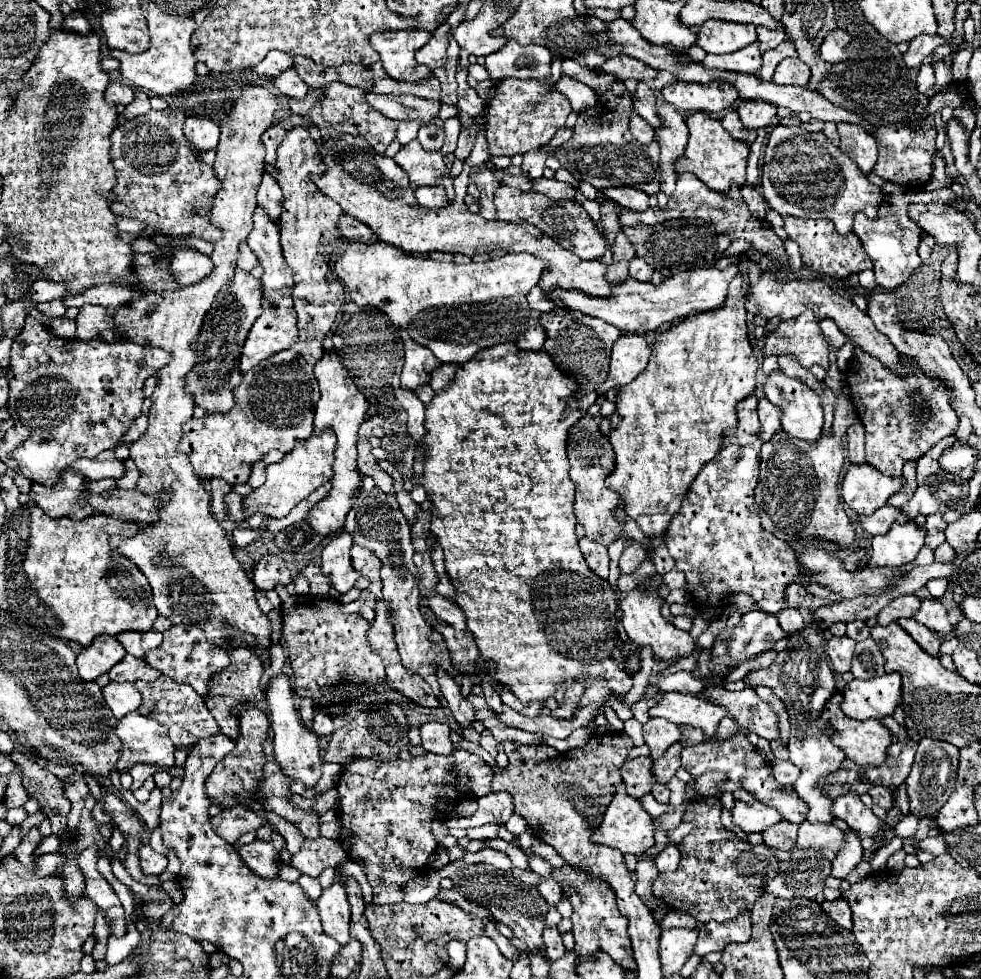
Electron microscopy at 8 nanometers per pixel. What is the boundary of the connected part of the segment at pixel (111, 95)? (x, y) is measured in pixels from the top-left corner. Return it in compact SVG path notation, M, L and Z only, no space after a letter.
M111 83L105 91L105 101L113 105L129 105L133 101L133 89L121 83Z

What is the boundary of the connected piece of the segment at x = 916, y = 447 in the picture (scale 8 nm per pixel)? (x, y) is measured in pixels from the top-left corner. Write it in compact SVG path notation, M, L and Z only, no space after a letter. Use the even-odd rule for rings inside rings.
M861 349L853 351L851 361L849 393L865 427L867 463L891 477L901 477L901 467L907 461L921 459L937 441L951 435L959 423L951 407L951 389L923 375L909 357L903 357L903 363L909 363L909 377L893 375L893 371L885 369L881 361ZM857 369L861 373L855 373Z

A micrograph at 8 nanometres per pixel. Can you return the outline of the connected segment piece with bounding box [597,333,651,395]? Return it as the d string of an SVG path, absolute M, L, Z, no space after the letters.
M627 333L621 335L613 349L611 349L611 367L607 381L597 387L599 395L605 395L615 385L627 385L631 383L647 365L651 355L651 347L647 345L643 335Z

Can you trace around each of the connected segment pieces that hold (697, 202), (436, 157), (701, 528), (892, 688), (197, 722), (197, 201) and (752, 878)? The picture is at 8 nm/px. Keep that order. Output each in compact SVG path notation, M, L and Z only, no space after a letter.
M683 173L677 177L677 189L675 189L675 193L673 193L673 197L671 197L671 201L667 203L665 209L647 209L647 211L641 211L641 213L629 211L629 209L621 211L621 223L623 225L637 225L637 223L655 225L655 223L663 223L667 219L677 219L677 217L699 217L699 219L715 225L721 235L729 235L731 241L735 241L735 239L751 241L753 249L761 251L771 261L775 261L779 271L783 267L787 267L787 255L785 255L783 241L775 235L775 231L769 227L767 221L755 219L749 213L743 197L741 197L739 185L733 185L733 189L729 189L729 193L715 193L715 191L707 189L707 185L693 174Z
M417 139L403 145L393 157L409 175L415 185L443 185L449 201L455 199L453 179L445 171L443 155L439 151L427 151Z
M753 393L745 397L741 405L737 405L737 419L739 419L737 429L725 429L725 441L721 443L721 453L717 453L713 461L707 461L705 469L701 469L701 473L695 477L681 505L681 513L673 517L665 535L665 545L671 557L677 561L677 569L687 575L685 591L690 594L694 602L696 599L699 608L711 607L716 613L721 611L727 595L743 591L755 597L757 601L755 609L775 615L785 607L785 587L799 577L799 565L793 549L787 545L787 541L777 539L775 535L767 533L761 527L759 505L755 503L753 497L753 489L759 477L759 449L763 445L755 435L759 431L757 401L759 401L757 395Z
M885 673L867 681L853 679L843 691L843 711L853 719L877 719L891 717L901 703L901 675Z
M161 675L159 679L145 683L145 681L137 681L135 687L143 693L143 701L139 705L139 713L145 717L153 717L157 719L161 725L165 725L169 729L169 737L175 745L175 749L189 749L189 745L193 745L204 737L209 737L220 733L220 728L215 719L209 713L203 699L185 683L177 683L165 675Z
M167 107L163 111L149 111L145 115L127 121L111 133L111 163L117 171L117 185L113 189L117 203L111 205L113 213L119 217L131 217L145 223L151 229L157 229L163 235L171 237L203 237L207 241L219 241L221 231L209 221L209 207L213 207L213 197L221 187L219 179L213 175L213 167L203 163L201 153L189 143L183 135L183 123L187 115L181 109Z
M691 799L687 803L683 821L691 821L693 829L677 845L681 851L681 865L673 873L661 873L653 881L653 895L663 899L671 909L693 915L697 921L729 921L739 913L753 909L761 897L761 885L775 877L779 859L771 855L767 845L751 845L741 841L733 831L721 823L719 799Z

